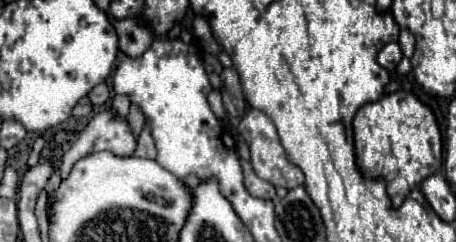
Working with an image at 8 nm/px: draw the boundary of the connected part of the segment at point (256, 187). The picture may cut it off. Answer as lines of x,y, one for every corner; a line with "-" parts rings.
241,159
243,175
245,175
245,187
253,197
263,197
263,199
275,199
275,187
263,179
259,179
251,167
249,161

